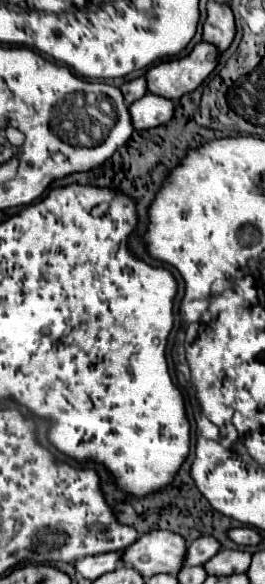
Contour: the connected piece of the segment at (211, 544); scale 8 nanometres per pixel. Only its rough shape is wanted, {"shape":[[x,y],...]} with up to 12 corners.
{"shape":[[215,536],[197,538],[187,566],[203,566],[221,550]]}

